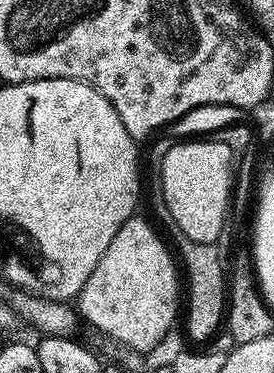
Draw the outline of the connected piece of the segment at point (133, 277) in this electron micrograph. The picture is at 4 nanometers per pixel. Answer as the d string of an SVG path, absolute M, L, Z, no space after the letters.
M133 216L118 228L78 295L83 321L85 318L94 329L113 338L113 343L141 352L152 350L173 329L172 321L178 318L176 301L182 298L173 251L164 247L163 240L156 235L157 227L149 222Z

